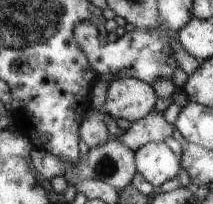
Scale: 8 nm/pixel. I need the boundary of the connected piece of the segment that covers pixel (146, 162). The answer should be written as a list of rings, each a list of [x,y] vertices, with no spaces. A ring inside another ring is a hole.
[[[164,141],[151,142],[135,150],[137,172],[155,188],[180,172],[180,161]]]

